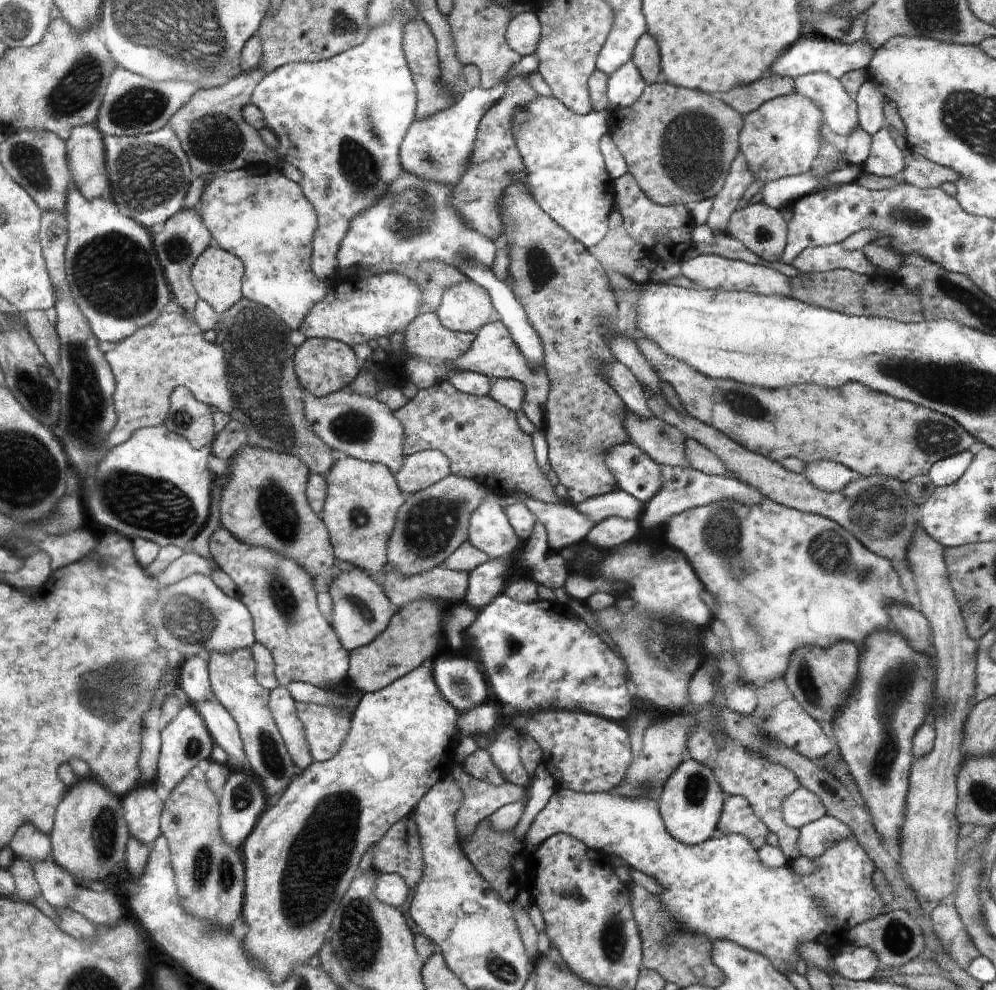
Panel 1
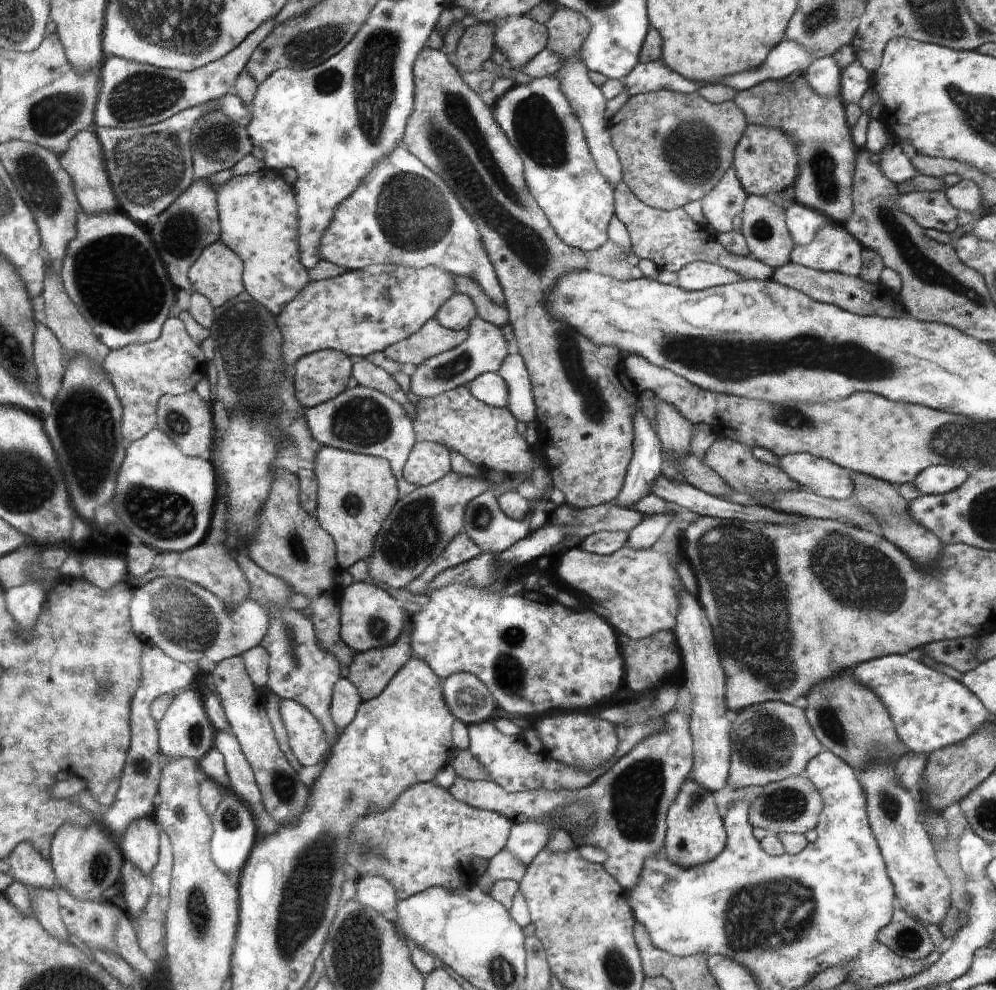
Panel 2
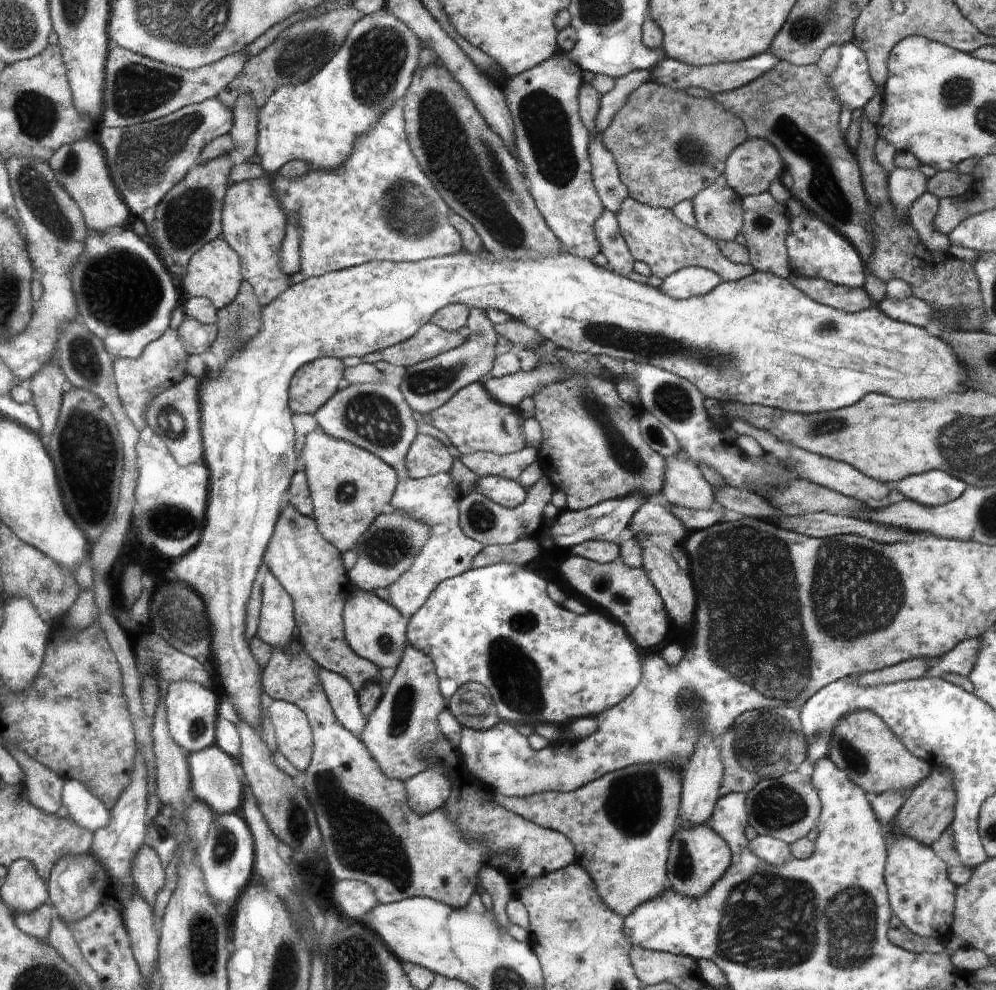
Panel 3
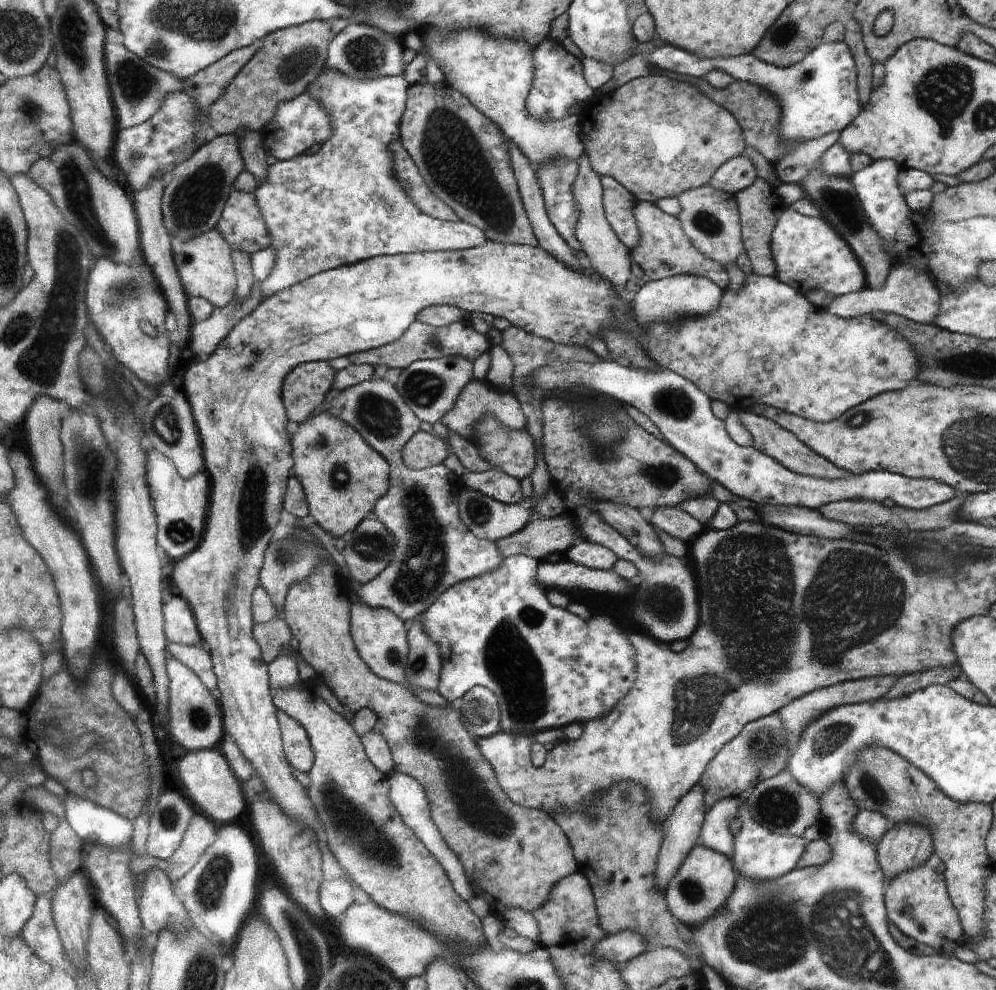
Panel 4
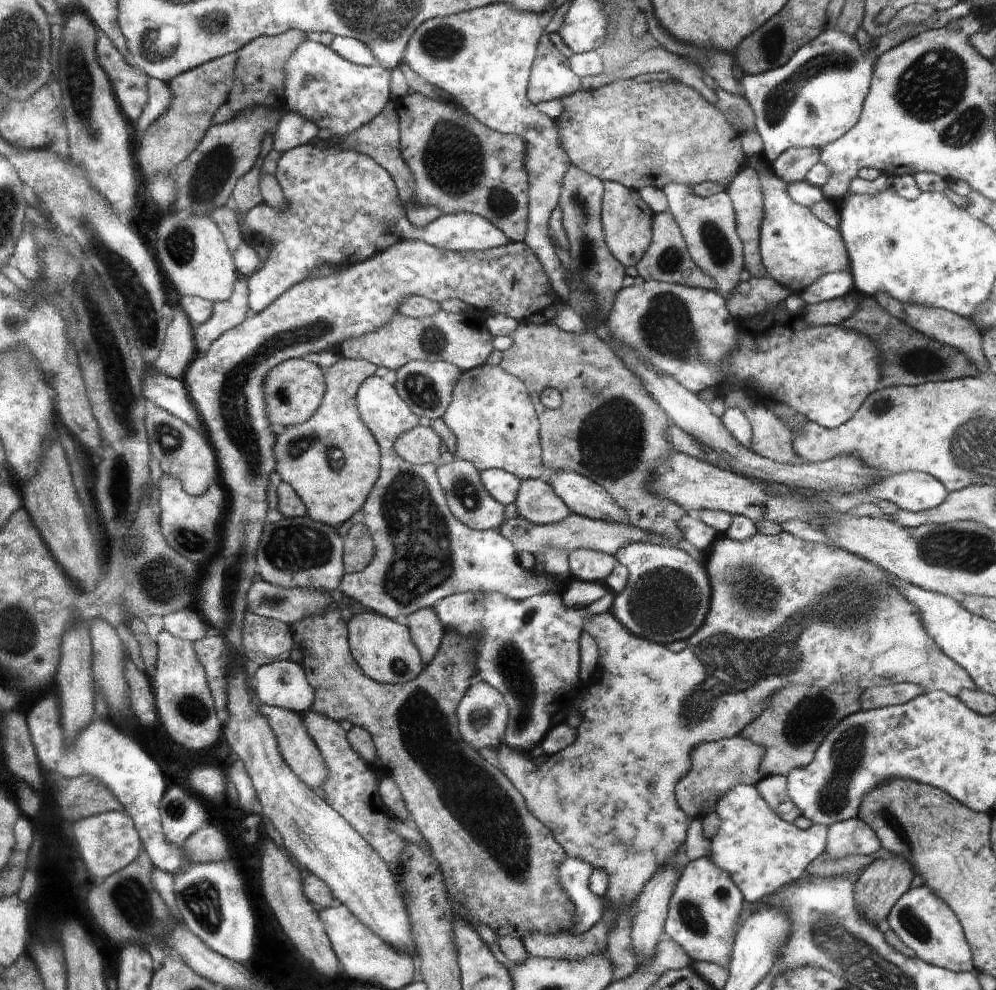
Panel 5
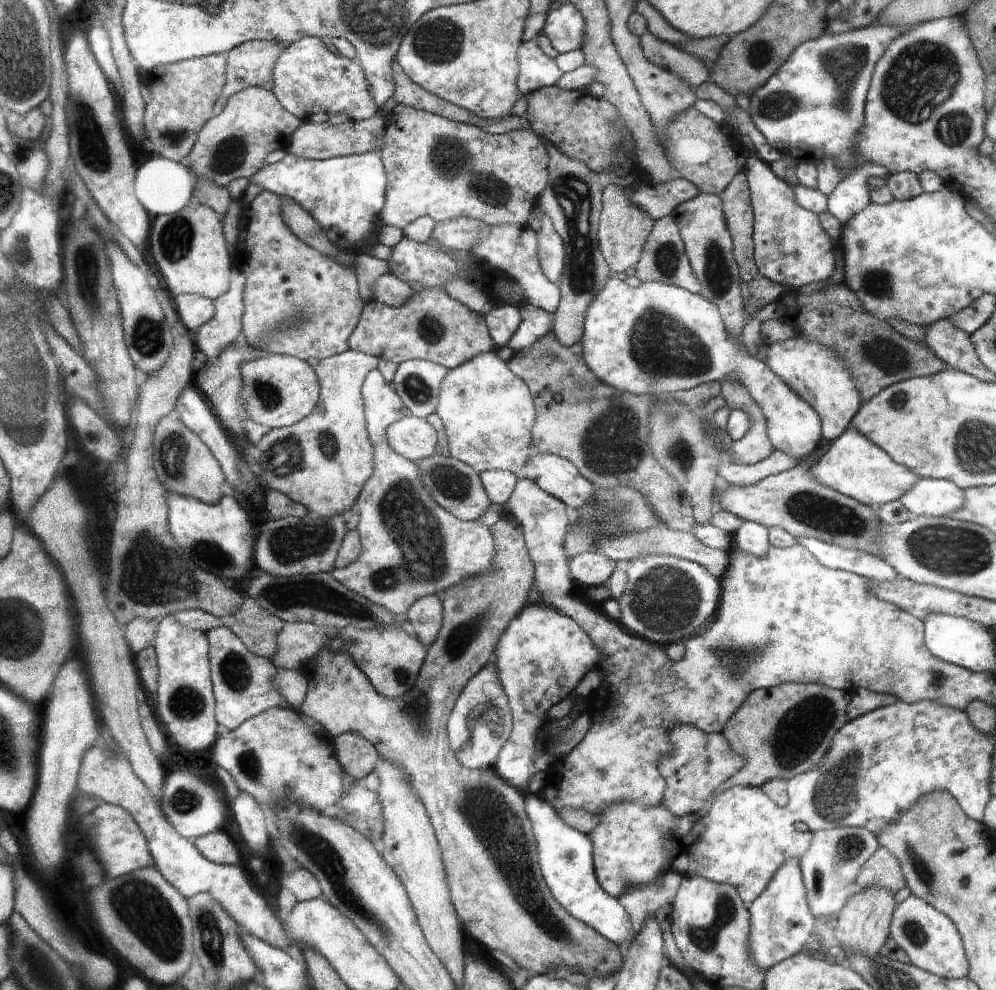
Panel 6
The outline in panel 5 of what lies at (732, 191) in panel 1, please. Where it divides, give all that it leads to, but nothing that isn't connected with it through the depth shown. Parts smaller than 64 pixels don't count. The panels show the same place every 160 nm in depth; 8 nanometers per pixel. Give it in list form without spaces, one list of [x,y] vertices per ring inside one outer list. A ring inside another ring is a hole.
[[[671,180],[662,186],[662,192],[666,196],[668,204],[667,212],[674,216],[679,224],[679,230],[688,234],[688,246],[692,246],[692,258],[700,262],[700,270],[708,274],[708,278],[716,278],[720,286],[716,286],[716,292],[725,299],[738,288],[744,266],[744,252],[742,242],[736,232],[736,218],[730,196],[726,191],[712,194],[708,197],[696,196],[688,185]]]

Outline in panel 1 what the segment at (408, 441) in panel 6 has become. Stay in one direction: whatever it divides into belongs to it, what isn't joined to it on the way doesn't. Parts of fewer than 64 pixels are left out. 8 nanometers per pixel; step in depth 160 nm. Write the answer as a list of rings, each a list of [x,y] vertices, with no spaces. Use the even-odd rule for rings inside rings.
[[[426,449],[404,457],[402,466],[395,472],[400,490],[418,493],[450,475],[448,458],[442,451]]]

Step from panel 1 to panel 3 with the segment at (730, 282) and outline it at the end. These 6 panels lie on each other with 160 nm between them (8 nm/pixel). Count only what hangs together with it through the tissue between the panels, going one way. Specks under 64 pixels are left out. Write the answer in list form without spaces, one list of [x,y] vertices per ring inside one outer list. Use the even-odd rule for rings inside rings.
[[[696,265],[678,269],[664,279],[659,286],[667,295],[675,299],[702,296],[715,289],[723,279],[716,271]]]

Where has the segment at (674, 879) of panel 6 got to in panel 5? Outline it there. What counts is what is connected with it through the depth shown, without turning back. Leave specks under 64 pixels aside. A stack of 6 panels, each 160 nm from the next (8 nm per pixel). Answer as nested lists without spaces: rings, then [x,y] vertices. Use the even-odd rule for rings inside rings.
[[[785,531],[776,534],[776,536],[764,536],[764,534],[754,534],[752,538],[744,540],[744,542],[736,542],[734,539],[725,536],[719,536],[714,542],[714,546],[706,553],[706,572],[710,578],[710,586],[712,586],[712,598],[710,598],[710,610],[706,616],[706,622],[702,624],[702,628],[688,640],[688,646],[678,652],[670,652],[666,646],[654,644],[652,641],[646,640],[644,637],[632,635],[622,623],[612,614],[594,614],[584,618],[584,622],[588,622],[588,630],[592,636],[598,638],[598,667],[604,668],[604,680],[608,684],[600,684],[594,686],[590,684],[590,688],[586,688],[586,696],[582,698],[582,702],[578,704],[578,712],[582,716],[578,730],[578,738],[574,740],[568,748],[560,750],[554,756],[548,756],[546,763],[536,766],[532,762],[532,756],[528,756],[528,752],[520,754],[507,745],[495,750],[498,752],[498,760],[500,760],[500,768],[504,770],[504,774],[508,778],[512,778],[512,782],[516,782],[516,788],[520,792],[524,792],[524,799],[527,802],[527,807],[530,808],[531,814],[538,818],[540,822],[546,824],[552,832],[555,839],[558,840],[563,850],[567,852],[569,858],[586,859],[594,868],[604,868],[609,875],[607,894],[604,894],[603,902],[605,903],[604,916],[598,919],[595,926],[584,934],[573,936],[569,933],[558,934],[527,934],[521,941],[524,943],[524,948],[529,957],[547,958],[556,960],[578,960],[582,962],[588,956],[596,956],[596,954],[604,954],[607,952],[608,932],[616,926],[616,918],[618,918],[618,910],[631,908],[643,894],[645,887],[651,882],[655,874],[658,874],[662,867],[666,867],[668,862],[672,862],[675,854],[684,845],[687,839],[687,830],[690,821],[687,815],[684,814],[682,808],[678,804],[678,796],[675,795],[675,790],[678,784],[691,771],[691,755],[694,753],[696,746],[703,745],[704,742],[713,742],[726,738],[736,737],[739,733],[743,733],[748,725],[751,725],[764,710],[771,706],[772,698],[775,697],[784,686],[792,684],[800,685],[817,685],[827,688],[831,685],[847,685],[855,687],[857,690],[868,689],[871,687],[890,686],[892,684],[908,683],[920,686],[924,693],[932,691],[940,691],[945,694],[958,697],[962,690],[978,690],[975,680],[964,671],[962,666],[959,666],[954,659],[948,658],[946,654],[938,646],[936,642],[927,634],[926,628],[923,626],[923,620],[920,618],[918,610],[914,604],[908,602],[900,590],[892,584],[891,578],[888,578],[888,572],[879,568],[875,563],[872,563],[864,558],[858,557],[847,551],[836,550],[830,546],[818,546],[802,540],[796,539],[794,535],[790,535]]]

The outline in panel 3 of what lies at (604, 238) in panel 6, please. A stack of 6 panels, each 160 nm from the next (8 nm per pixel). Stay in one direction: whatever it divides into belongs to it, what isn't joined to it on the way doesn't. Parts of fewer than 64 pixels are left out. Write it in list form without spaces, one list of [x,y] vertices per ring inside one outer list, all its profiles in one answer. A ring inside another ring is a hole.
[[[601,134],[589,137],[590,159],[594,175],[595,187],[606,210],[616,213],[624,197],[629,195],[628,189],[621,181],[620,171],[614,162],[612,153],[601,141]]]

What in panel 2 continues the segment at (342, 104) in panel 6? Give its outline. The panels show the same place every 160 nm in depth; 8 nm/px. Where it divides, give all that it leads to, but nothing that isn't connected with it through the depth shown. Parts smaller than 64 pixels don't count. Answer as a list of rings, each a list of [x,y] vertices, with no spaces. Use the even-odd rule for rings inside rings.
[[[404,145],[384,157],[364,178],[363,185],[335,210],[335,217],[320,241],[319,254],[321,259],[348,268],[349,271],[360,270],[372,264],[402,265],[417,269],[430,265],[442,267],[456,276],[462,275],[476,281],[493,303],[504,306],[506,301],[495,265],[483,245],[475,219],[467,214],[447,182],[424,166]]]

